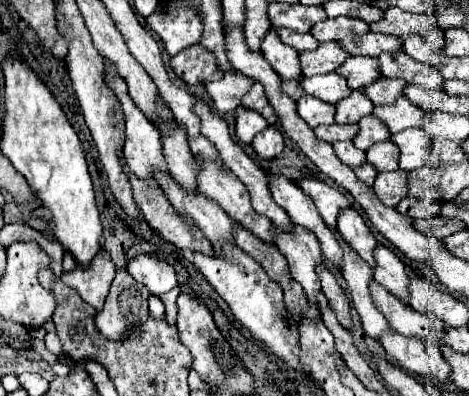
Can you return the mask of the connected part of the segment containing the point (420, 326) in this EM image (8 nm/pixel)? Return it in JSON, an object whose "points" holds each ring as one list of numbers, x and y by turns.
{"points":[[371,280,369,290,371,290,371,298,373,298,377,310,381,310,381,314,385,316,385,320,389,322,389,326,395,332,399,332,403,336,417,336,427,342,441,344,443,322,437,316,417,314,411,306,397,300,391,292,387,292,375,280]]}

